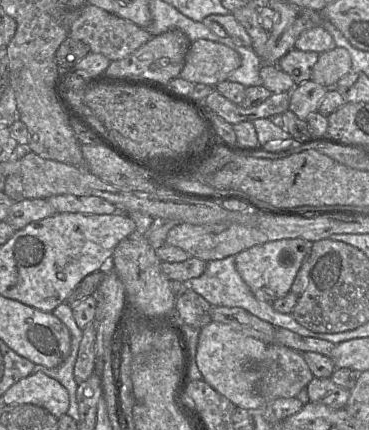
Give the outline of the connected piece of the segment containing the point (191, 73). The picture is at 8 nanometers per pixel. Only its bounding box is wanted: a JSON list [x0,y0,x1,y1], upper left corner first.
[180,39,241,87]

